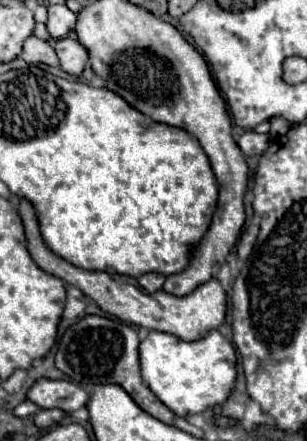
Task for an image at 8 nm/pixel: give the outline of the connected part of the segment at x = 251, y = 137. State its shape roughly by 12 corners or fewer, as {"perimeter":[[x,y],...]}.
{"perimeter":[[249,130],[237,146],[245,156],[261,154],[269,146],[269,134]]}

